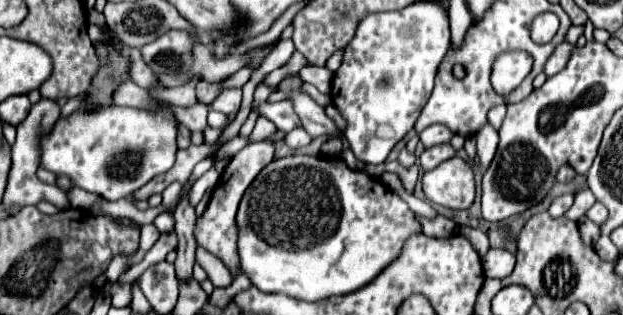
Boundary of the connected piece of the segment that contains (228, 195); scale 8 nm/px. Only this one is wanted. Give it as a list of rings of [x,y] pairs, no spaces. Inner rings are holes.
[[[269,140],[249,144],[241,152],[237,152],[231,158],[231,162],[227,164],[227,168],[223,170],[223,174],[217,182],[217,188],[211,194],[209,206],[205,208],[205,212],[195,222],[195,240],[197,240],[197,244],[203,246],[205,250],[209,250],[211,254],[215,254],[229,268],[233,278],[237,278],[237,274],[239,274],[239,252],[235,252],[235,244],[237,244],[235,212],[237,212],[239,200],[243,198],[243,192],[247,190],[251,180],[255,180],[255,176],[273,160],[273,152],[275,152],[275,148]]]

